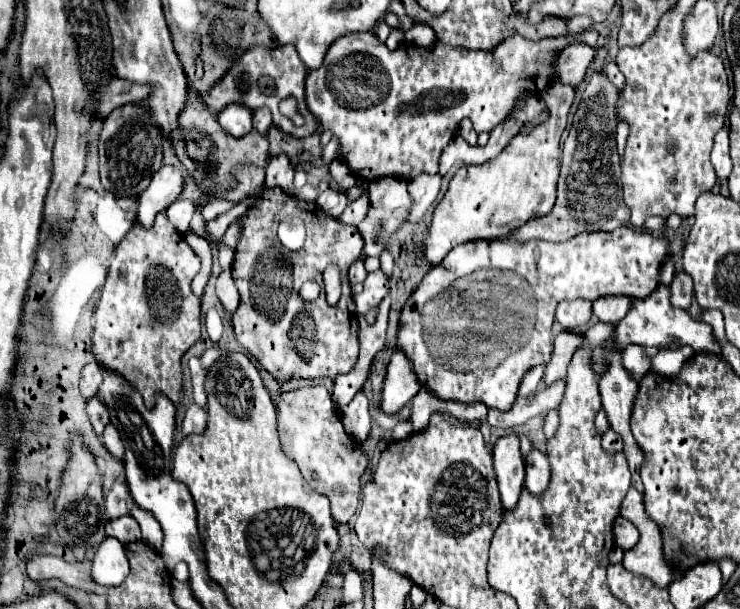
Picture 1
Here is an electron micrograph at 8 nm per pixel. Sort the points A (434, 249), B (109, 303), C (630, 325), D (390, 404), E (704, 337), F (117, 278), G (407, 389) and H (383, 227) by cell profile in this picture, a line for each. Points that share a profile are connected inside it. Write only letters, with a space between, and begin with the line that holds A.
A
B F
C E
D G
H

